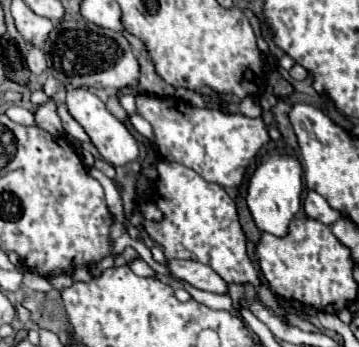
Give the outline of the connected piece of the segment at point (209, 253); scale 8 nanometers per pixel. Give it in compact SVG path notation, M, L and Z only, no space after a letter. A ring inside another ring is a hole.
M159 162L157 180L153 182L151 200L163 214L161 220L143 220L141 228L157 246L163 248L167 260L189 258L213 268L227 284L251 284L259 288L259 274L249 260L245 234L239 224L235 202L219 186L203 180L195 170L177 162Z

